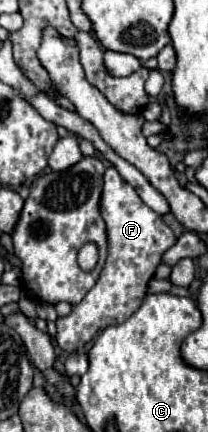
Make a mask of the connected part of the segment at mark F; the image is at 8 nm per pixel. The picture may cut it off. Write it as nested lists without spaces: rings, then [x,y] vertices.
[[[109,167],[105,171],[103,181],[101,215],[107,225],[107,261],[95,287],[85,295],[85,299],[73,305],[69,317],[59,317],[55,321],[55,339],[59,347],[69,353],[83,349],[87,343],[93,341],[99,331],[109,325],[123,323],[127,317],[131,317],[131,313],[139,309],[163,253],[177,241],[175,233],[163,221],[163,217],[141,201],[137,191],[117,173],[115,167]]]

